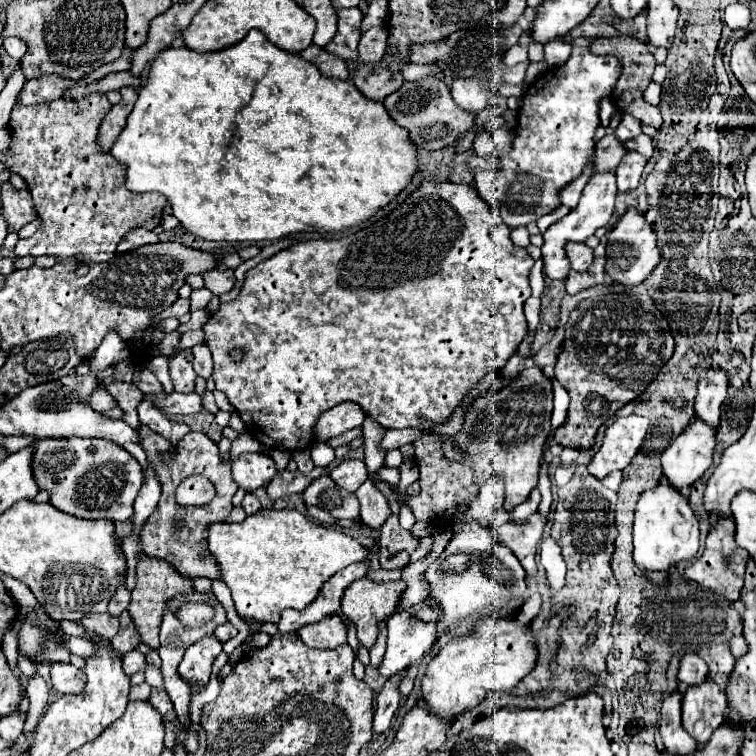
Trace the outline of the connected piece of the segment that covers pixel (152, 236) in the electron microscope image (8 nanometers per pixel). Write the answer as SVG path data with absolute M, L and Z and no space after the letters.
M134 227L134 231L128 231L124 237L122 237L122 243L118 243L118 251L124 253L124 251L132 251L140 245L146 245L146 243L158 243L158 237L156 233L152 231L146 231L144 227Z

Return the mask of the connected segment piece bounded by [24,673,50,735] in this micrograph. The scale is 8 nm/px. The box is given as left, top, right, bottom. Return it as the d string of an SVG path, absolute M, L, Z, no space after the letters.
M36 673L28 679L26 693L30 699L30 711L26 715L26 725L24 725L24 735L32 735L34 727L38 725L38 719L44 715L48 707L48 683Z

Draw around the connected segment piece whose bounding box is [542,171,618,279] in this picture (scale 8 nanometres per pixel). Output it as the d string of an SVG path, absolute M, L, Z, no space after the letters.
M600 173L590 177L588 185L582 191L580 203L576 209L572 209L566 217L550 225L544 233L544 245L542 245L542 261L544 261L544 277L548 279L566 279L570 271L570 261L566 259L566 243L584 243L590 235L594 235L596 229L606 227L612 213L614 213L614 197L616 197L616 177L612 173Z

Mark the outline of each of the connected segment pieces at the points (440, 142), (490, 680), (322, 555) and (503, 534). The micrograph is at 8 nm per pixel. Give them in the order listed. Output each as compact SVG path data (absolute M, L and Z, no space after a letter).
M428 77L424 81L416 81L416 83L408 83L404 81L404 85L394 91L392 95L388 95L382 105L386 107L388 115L410 133L410 141L416 147L422 147L426 151L436 151L436 149L444 149L448 147L458 135L470 131L474 127L474 115L460 109L452 97L450 97L450 89L446 87L444 81L438 81L434 77Z
M490 617L486 621L476 623L476 631L468 637L450 641L430 663L426 669L426 675L422 679L422 699L426 703L426 709L434 717L442 717L446 721L454 721L460 713L474 709L490 691L510 691L514 689L524 675L528 675L534 669L536 663L536 645L530 627L518 627L514 619L504 617Z
M260 509L254 515L248 515L242 523L210 523L208 527L208 549L216 557L220 577L230 587L232 599L236 605L236 611L244 619L254 621L272 621L278 623L280 613L288 607L292 609L304 609L308 603L312 603L324 585L326 579L330 579L340 569L348 567L356 561L366 561L370 555L368 551L352 537L336 531L334 527L322 527L308 517L304 517L296 509Z
M532 515L524 527L518 525L510 525L510 527L496 527L494 531L498 533L500 541L518 557L518 561L522 563L522 567L526 569L526 573L532 577L536 575L536 547L542 539L542 531L544 531L546 519L540 515Z

